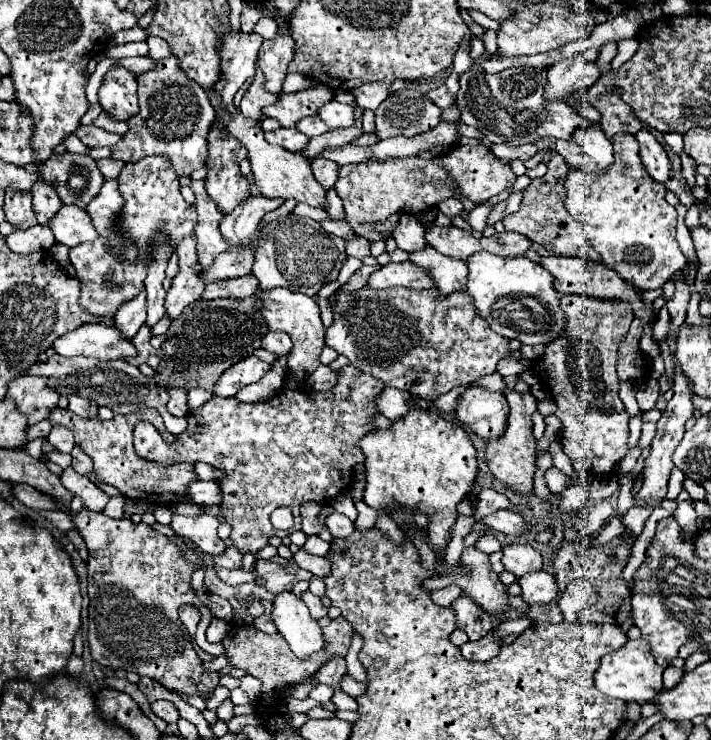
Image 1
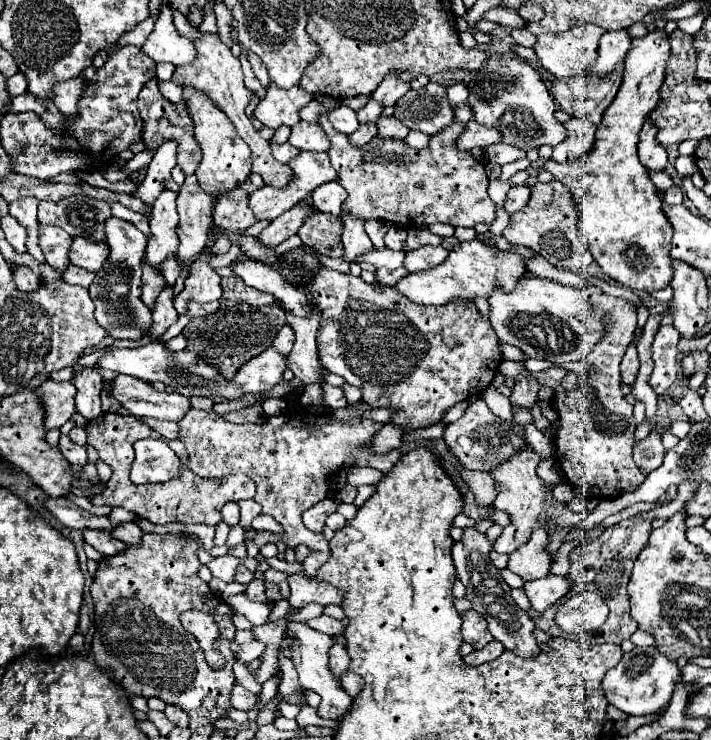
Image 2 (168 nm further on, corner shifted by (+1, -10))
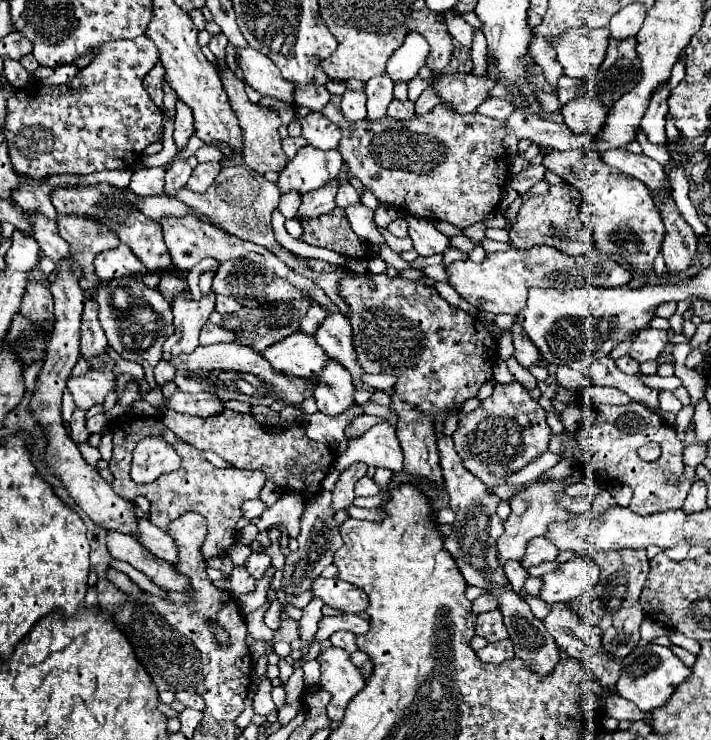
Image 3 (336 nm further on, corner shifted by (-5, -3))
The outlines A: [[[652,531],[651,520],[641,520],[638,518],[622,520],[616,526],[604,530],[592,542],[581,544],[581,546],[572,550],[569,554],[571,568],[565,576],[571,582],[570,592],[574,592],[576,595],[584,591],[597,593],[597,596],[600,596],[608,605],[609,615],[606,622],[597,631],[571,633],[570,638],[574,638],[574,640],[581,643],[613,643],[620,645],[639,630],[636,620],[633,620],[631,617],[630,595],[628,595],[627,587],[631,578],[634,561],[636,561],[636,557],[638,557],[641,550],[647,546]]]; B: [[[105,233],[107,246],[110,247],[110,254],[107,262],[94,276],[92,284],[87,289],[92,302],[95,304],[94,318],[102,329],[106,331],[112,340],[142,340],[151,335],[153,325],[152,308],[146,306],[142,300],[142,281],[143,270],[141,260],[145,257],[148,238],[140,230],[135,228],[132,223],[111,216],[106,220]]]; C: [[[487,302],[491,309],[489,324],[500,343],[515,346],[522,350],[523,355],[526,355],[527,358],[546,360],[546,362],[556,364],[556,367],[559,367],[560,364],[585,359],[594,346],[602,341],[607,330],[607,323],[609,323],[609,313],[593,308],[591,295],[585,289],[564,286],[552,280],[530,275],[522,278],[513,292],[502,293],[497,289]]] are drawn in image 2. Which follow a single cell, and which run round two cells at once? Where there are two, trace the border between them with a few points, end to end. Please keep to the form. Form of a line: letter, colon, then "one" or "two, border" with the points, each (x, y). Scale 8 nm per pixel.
A: one
B: one
C: one

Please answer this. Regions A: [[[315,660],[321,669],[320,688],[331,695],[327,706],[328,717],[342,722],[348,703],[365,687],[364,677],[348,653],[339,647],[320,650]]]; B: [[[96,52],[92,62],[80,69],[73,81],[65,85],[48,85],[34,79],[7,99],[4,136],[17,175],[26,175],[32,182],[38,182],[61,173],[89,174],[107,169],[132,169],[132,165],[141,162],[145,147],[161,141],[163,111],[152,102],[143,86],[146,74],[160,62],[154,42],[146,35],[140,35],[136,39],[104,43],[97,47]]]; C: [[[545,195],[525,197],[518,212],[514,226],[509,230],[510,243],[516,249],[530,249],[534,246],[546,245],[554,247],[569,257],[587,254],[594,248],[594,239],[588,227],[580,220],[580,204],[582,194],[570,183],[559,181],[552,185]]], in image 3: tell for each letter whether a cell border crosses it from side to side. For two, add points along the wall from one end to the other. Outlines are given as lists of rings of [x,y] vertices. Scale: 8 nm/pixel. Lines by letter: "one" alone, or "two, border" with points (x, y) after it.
A: one
B: one
C: one

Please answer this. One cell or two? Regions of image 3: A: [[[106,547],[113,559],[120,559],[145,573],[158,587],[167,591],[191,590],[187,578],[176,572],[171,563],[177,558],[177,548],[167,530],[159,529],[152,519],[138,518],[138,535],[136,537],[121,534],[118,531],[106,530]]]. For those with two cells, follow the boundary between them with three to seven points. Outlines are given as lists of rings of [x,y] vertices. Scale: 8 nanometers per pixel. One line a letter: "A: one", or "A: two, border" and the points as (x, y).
A: two, border (136, 537), (145, 548), (157, 557), (163, 558), (170, 563)

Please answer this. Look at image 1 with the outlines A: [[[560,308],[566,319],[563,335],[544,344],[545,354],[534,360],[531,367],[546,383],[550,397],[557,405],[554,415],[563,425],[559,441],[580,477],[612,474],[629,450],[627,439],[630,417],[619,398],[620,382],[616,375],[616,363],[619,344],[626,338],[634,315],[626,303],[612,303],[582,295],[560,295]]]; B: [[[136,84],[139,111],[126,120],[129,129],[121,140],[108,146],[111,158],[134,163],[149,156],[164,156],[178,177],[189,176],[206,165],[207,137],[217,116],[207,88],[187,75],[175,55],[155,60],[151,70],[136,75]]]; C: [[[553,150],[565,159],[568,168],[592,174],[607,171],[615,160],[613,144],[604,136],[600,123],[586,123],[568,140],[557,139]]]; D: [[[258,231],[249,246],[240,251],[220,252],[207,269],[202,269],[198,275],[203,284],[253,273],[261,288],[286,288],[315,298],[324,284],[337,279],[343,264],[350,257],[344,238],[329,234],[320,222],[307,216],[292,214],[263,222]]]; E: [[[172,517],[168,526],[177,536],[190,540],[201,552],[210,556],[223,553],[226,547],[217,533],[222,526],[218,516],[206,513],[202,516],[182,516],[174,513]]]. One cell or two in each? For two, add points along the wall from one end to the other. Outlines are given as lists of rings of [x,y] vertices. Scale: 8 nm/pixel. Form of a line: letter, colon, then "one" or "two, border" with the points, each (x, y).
A: one
B: one
C: one
D: two, border (259, 234), (259, 239), (253, 248), (252, 272)
E: one

